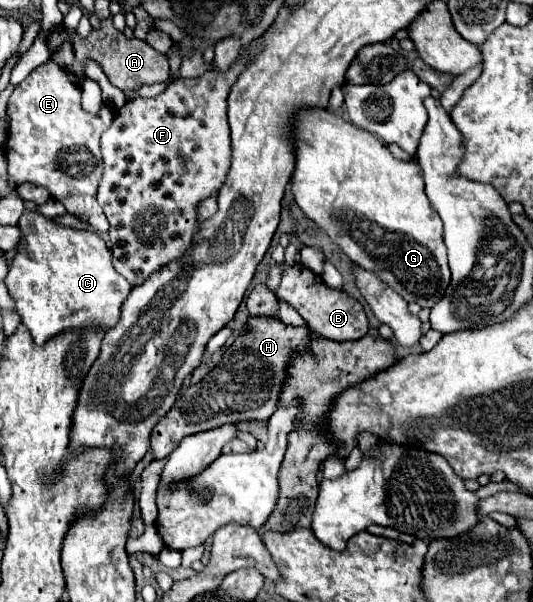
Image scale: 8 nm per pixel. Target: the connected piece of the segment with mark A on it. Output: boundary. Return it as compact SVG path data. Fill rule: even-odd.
M103 19L99 23L99 27L91 29L91 33L87 37L79 37L77 33L71 33L65 25L57 25L51 27L49 33L45 35L45 45L51 51L51 57L63 47L63 43L69 41L73 45L75 51L75 61L71 67L67 69L67 75L71 77L71 81L75 81L75 85L83 85L85 81L85 73L83 73L83 63L87 59L95 61L101 65L103 73L109 77L109 81L113 85L117 85L121 91L135 91L141 85L153 85L153 83L161 83L169 79L169 63L167 57L161 55L159 51L155 51L153 47L149 47L145 41L135 39L135 37L127 37L125 33L121 33L119 29L115 29L111 19Z

